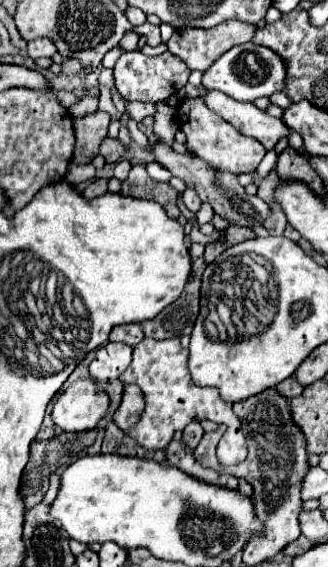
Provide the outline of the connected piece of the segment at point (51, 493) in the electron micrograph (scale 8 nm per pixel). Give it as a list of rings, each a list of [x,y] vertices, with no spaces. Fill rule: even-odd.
[[[53,473],[50,476],[50,484],[48,491],[46,492],[42,501],[45,504],[51,504],[56,498],[59,488],[60,488],[60,476],[57,475],[56,473]]]

